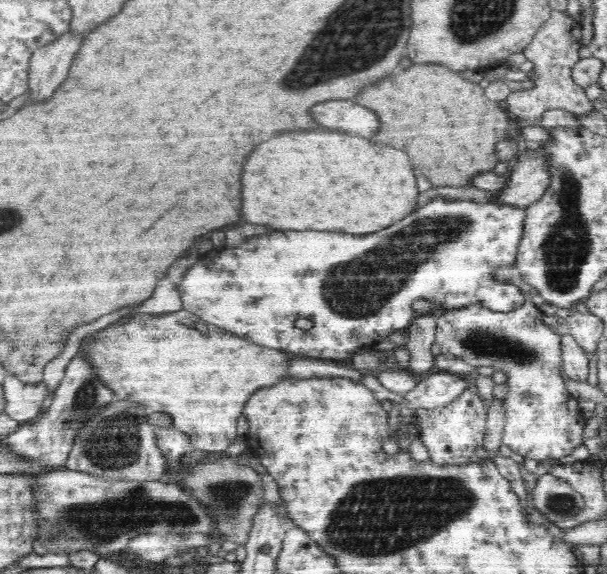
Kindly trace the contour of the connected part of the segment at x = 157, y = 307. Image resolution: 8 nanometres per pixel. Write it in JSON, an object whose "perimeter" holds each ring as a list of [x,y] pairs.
{"perimeter":[[[162,278],[156,284],[156,290],[152,294],[152,298],[148,298],[146,302],[142,302],[138,308],[134,308],[129,315],[122,316],[120,325],[129,320],[129,316],[150,315],[158,316],[169,313],[176,313],[183,310],[182,299],[178,292],[177,284],[170,282],[168,278]]]}

